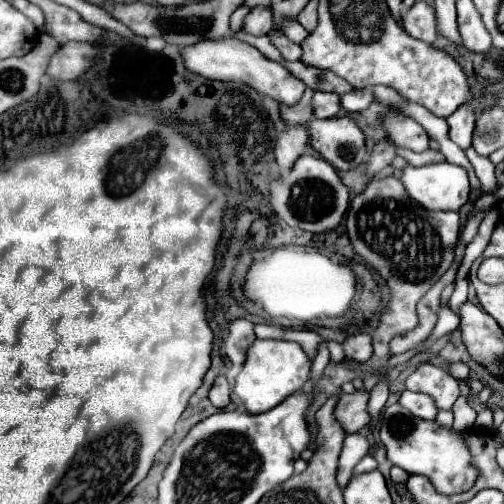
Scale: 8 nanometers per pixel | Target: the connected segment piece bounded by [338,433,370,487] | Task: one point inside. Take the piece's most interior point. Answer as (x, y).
(356, 446)

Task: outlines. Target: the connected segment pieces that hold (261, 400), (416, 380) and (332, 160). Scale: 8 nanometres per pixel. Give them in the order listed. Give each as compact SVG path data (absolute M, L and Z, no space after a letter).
M254 341L250 347L246 363L236 377L234 393L240 397L248 413L264 413L282 403L286 397L302 391L302 387L310 381L310 357L302 351L302 347L294 341Z
M422 363L406 381L406 389L418 391L418 393L428 393L434 397L438 403L438 409L452 409L454 401L458 399L458 381L450 377L444 369L432 365L432 363Z
M350 117L312 119L308 133L312 149L338 171L352 171L368 157L364 133Z

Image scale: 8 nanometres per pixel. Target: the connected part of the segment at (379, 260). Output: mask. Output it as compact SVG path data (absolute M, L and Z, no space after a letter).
M386 177L386 179L370 181L368 187L350 201L350 209L346 213L346 231L348 231L354 253L358 253L368 265L372 265L378 271L378 275L386 281L386 285L390 289L390 303L386 305L384 313L380 315L378 327L372 331L374 355L366 363L360 363L356 367L346 363L346 359L342 361L342 365L346 365L348 369L354 369L354 371L364 371L364 373L366 371L384 371L382 367L386 367L388 359L392 357L390 347L388 347L392 337L408 333L418 325L418 315L416 315L418 301L426 295L428 289L434 287L434 283L448 271L448 267L454 261L454 247L456 247L456 239L458 239L458 213L416 209L416 207L412 207L406 191L402 189L402 183L396 177Z

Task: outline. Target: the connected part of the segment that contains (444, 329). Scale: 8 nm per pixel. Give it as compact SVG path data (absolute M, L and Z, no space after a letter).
M446 305L446 307L440 307L438 323L436 323L436 327L434 327L434 331L432 331L430 339L428 339L424 345L426 345L426 347L430 347L438 337L442 337L442 335L446 335L446 333L450 333L450 331L458 329L458 323L460 323L460 319L450 311L450 307L448 307L448 305Z

